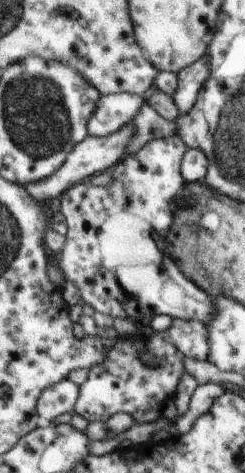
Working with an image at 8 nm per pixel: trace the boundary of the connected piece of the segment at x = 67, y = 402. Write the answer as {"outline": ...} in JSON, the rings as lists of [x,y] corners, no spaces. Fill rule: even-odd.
{"outline":[[[63,379],[43,390],[36,407],[41,423],[48,423],[65,412],[74,413],[74,406],[80,393],[80,386]]]}

